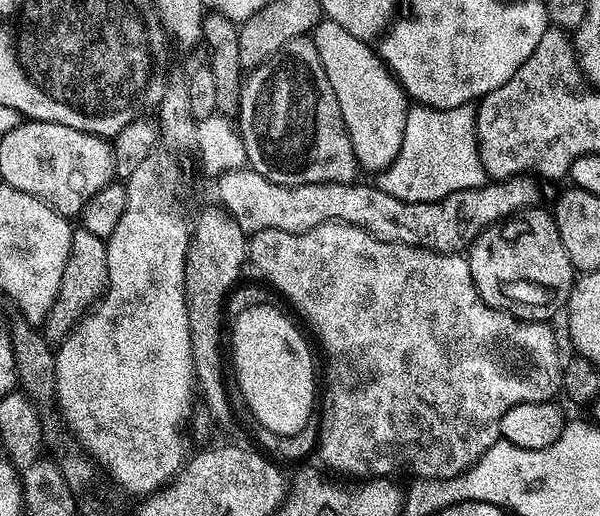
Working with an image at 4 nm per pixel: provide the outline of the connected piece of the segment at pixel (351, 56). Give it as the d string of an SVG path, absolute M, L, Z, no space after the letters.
M322 20L313 27L311 37L327 72L327 80L331 80L331 88L335 88L335 100L339 100L358 167L362 171L386 170L395 156L399 156L399 148L403 148L403 132L407 128L410 107L405 91L389 73L388 67L374 53L367 51L366 43L351 36L347 28Z

